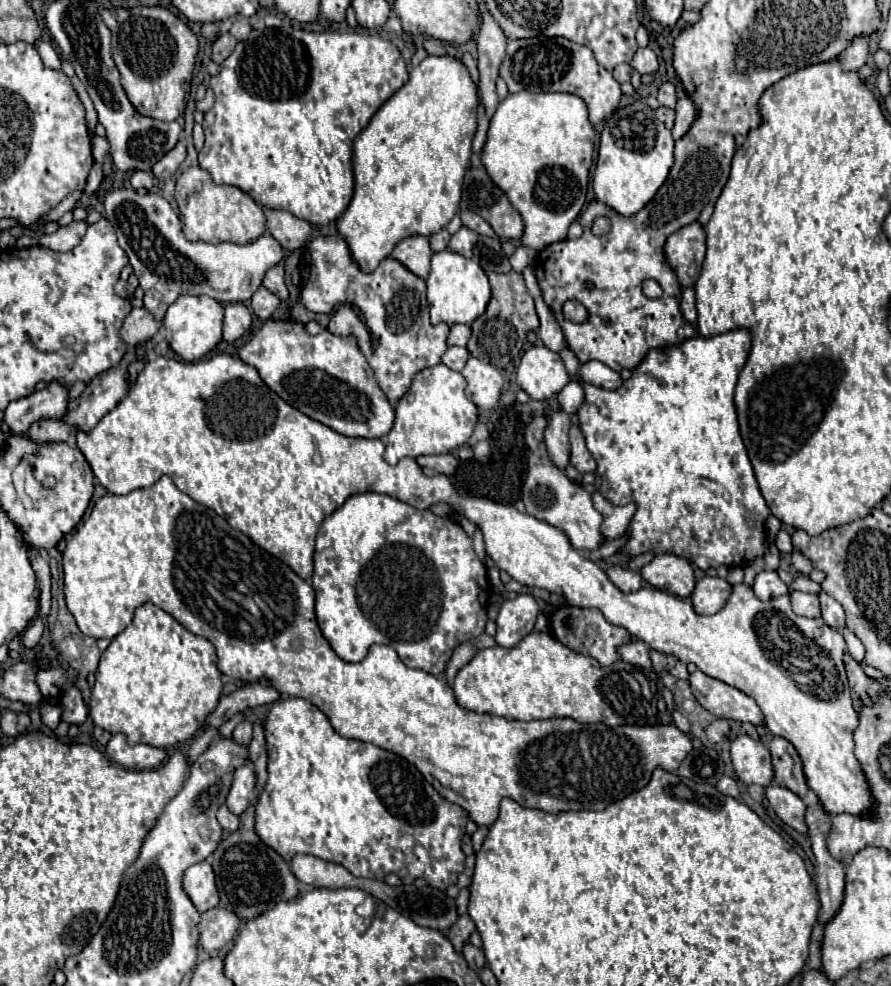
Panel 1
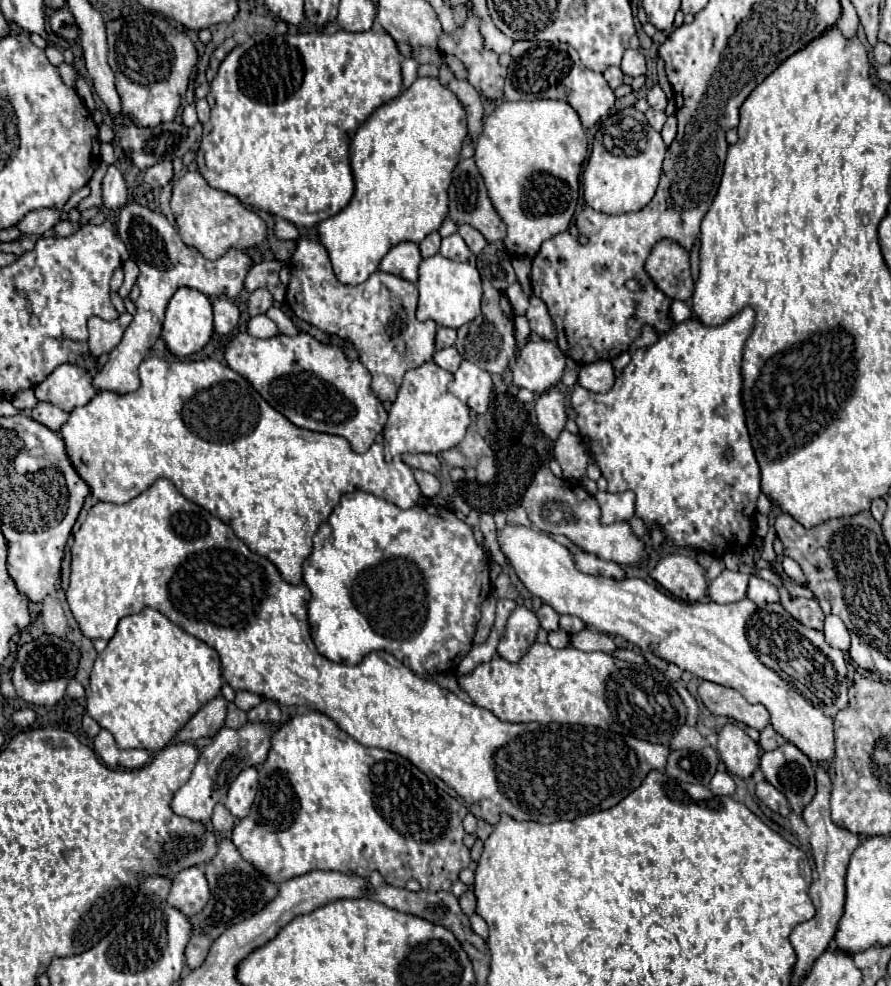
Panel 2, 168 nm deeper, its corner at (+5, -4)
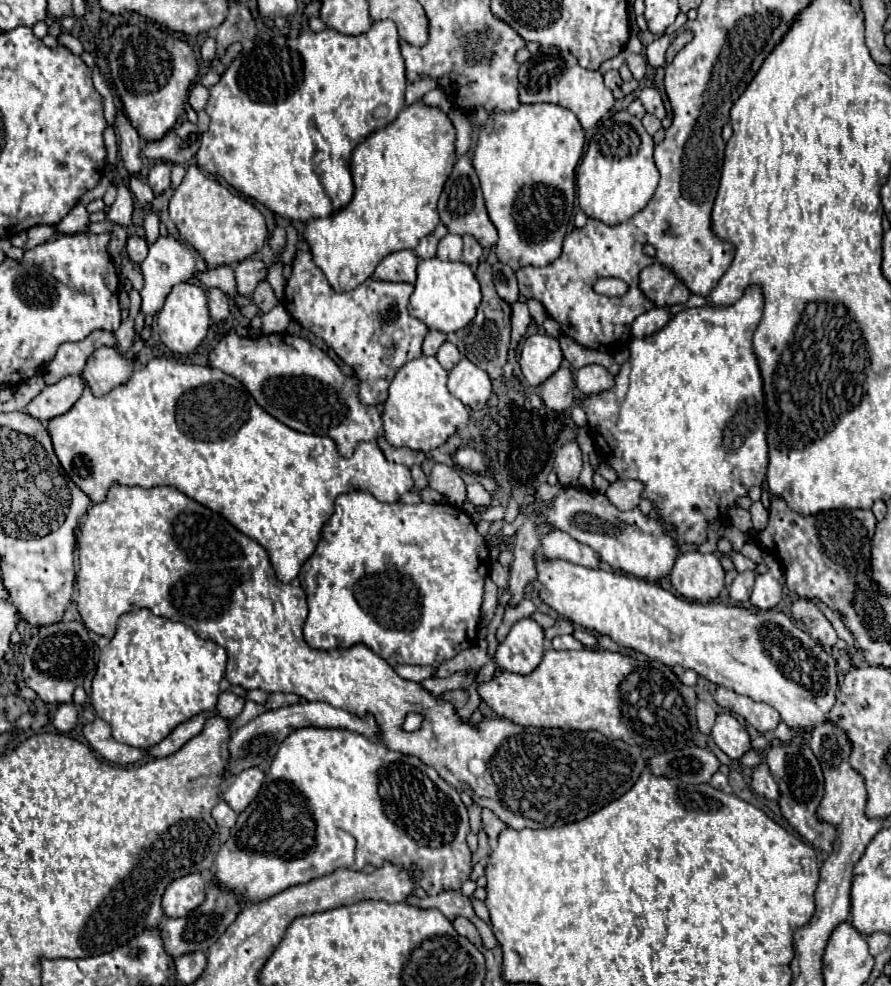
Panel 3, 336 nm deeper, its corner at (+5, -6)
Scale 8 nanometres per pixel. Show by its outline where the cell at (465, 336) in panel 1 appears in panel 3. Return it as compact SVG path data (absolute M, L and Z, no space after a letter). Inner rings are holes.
M429 331L423 341L423 355L437 355L439 347L447 341L447 335L443 331Z

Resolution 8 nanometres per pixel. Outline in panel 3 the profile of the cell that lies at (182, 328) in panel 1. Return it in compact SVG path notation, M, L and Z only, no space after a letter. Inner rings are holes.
M179 283L171 289L163 309L157 313L157 325L159 325L159 337L161 341L173 351L187 355L195 351L201 341L207 335L209 329L209 307L207 307L207 295L197 283Z

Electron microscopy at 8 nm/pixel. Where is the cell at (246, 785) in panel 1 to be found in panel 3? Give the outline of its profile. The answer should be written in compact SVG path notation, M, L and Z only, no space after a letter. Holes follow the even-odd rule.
M257 767L241 771L233 779L233 783L223 791L223 799L229 803L229 807L235 813L241 813L255 799L255 795L259 793L263 777L265 777L263 771L257 769Z

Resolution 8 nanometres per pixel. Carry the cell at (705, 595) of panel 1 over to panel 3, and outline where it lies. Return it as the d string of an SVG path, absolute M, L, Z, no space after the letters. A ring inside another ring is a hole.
M753 571L737 573L737 577L733 579L733 583L727 585L727 595L729 595L729 599L731 599L731 601L737 601L737 603L749 601L753 581L755 581L755 573L753 573Z

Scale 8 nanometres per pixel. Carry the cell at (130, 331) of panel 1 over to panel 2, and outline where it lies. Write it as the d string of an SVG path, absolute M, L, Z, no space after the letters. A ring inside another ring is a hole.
M123 313L115 321L103 321L99 317L89 319L89 355L99 357L103 353L111 353L121 341L125 329L133 321L133 315Z

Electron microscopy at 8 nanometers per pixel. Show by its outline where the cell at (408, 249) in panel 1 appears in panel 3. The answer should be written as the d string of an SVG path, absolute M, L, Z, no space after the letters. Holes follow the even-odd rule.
M395 251L387 255L375 269L373 277L381 281L403 281L403 283L415 283L415 267L419 263L419 257L415 251Z

